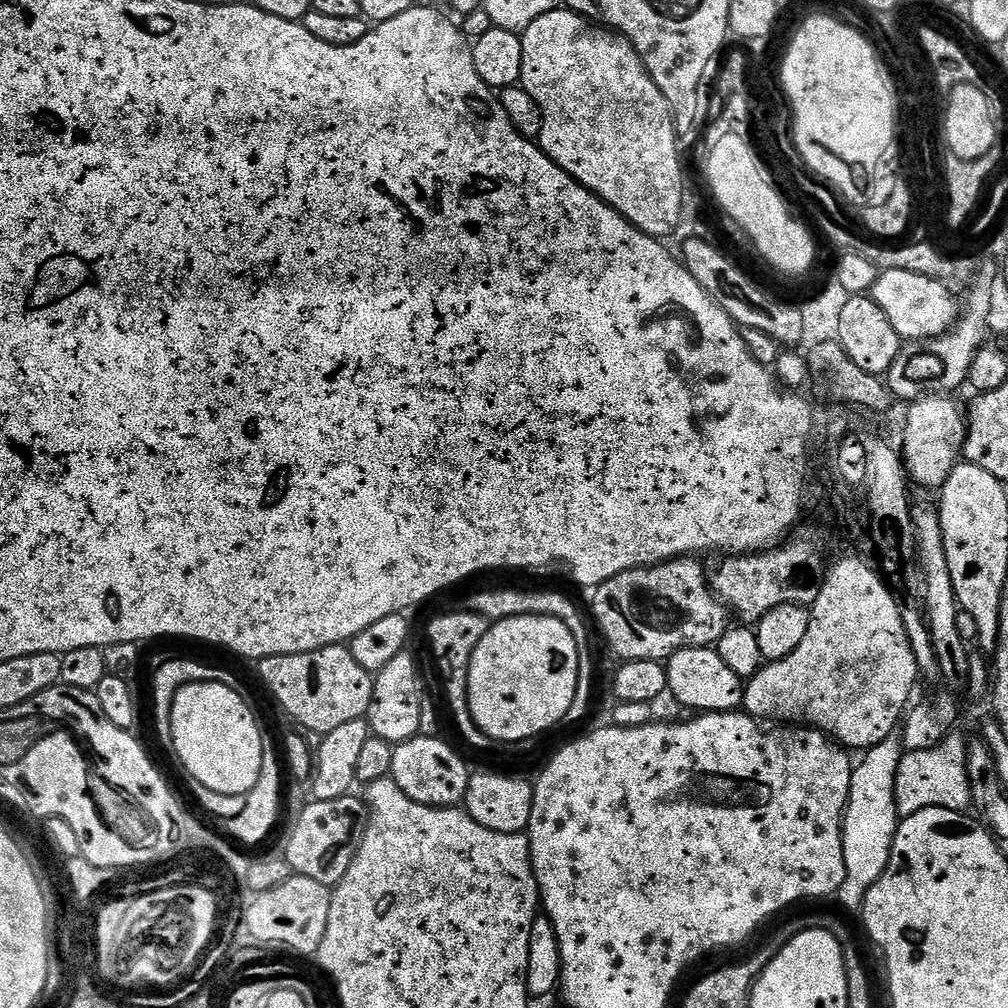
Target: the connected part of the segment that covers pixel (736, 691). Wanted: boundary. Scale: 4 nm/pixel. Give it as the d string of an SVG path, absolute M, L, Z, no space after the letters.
M715 647L683 648L666 662L668 669L668 692L684 708L693 708L696 714L706 712L734 712L744 703L745 681L740 679L722 658Z

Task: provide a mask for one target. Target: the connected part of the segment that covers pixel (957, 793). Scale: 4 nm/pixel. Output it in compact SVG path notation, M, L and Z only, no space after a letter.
M948 734L940 744L921 752L905 751L896 771L896 810L901 817L918 814L927 808L945 808L964 812L972 804L971 786L968 782L968 744L960 736Z

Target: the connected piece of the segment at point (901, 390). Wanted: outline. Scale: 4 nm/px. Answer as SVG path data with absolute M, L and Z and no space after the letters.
M982 274L973 286L966 306L948 332L934 339L913 340L901 347L898 358L886 373L886 383L893 396L911 402L929 394L950 394L967 383L974 355L985 345L989 335L992 276Z

